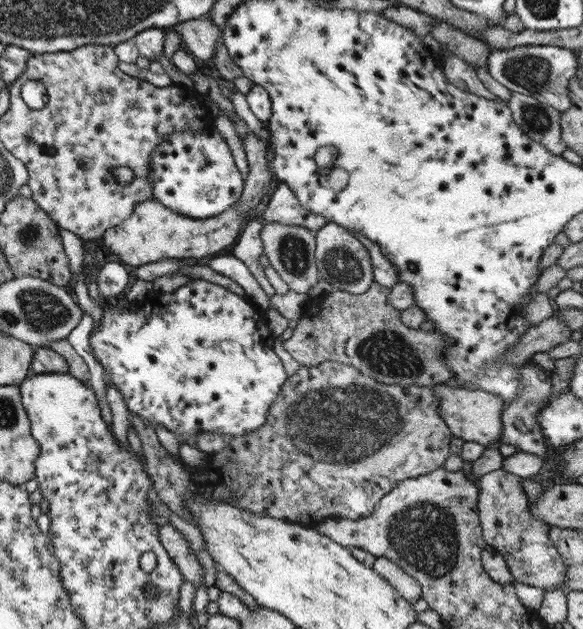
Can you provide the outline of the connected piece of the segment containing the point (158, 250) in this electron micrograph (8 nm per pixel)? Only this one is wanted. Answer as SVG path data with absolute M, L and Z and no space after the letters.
M248 134L246 139L241 141L246 151L249 171L243 194L237 203L218 215L206 219L194 219L152 199L138 202L134 204L130 217L104 232L102 235L104 245L119 257L121 263L136 267L165 259L205 259L230 247L238 239L245 217L260 203L260 199L272 185L273 172L269 170L267 164L267 143L256 134Z

